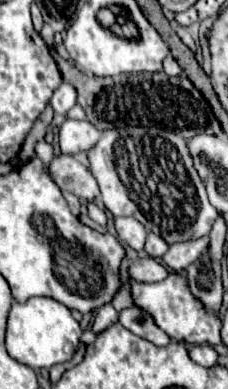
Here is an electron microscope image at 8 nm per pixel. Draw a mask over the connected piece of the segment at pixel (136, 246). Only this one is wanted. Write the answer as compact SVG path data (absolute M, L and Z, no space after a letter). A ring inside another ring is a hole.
M115 218L115 228L121 244L133 250L143 250L147 238L147 230L143 228L143 224L139 224L135 218Z

